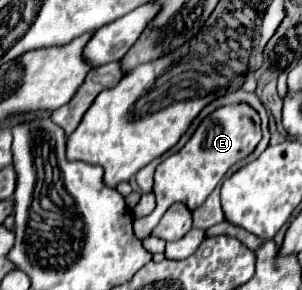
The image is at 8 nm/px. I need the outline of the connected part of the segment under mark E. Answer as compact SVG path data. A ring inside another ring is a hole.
M235 104L235 106L223 106L215 110L211 116L207 116L201 126L195 130L191 140L173 156L163 160L155 170L155 186L153 192L157 196L155 210L145 218L135 218L133 230L137 238L145 238L151 234L151 230L159 224L163 214L177 202L187 204L189 210L201 206L207 196L215 190L215 186L221 182L225 172L239 160L247 158L255 146L261 140L261 120L259 114L249 104Z

